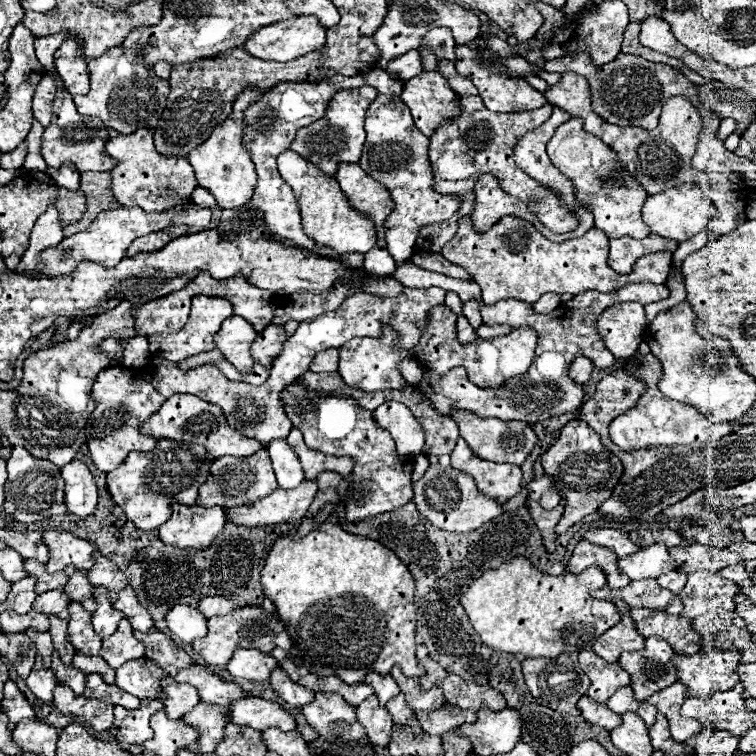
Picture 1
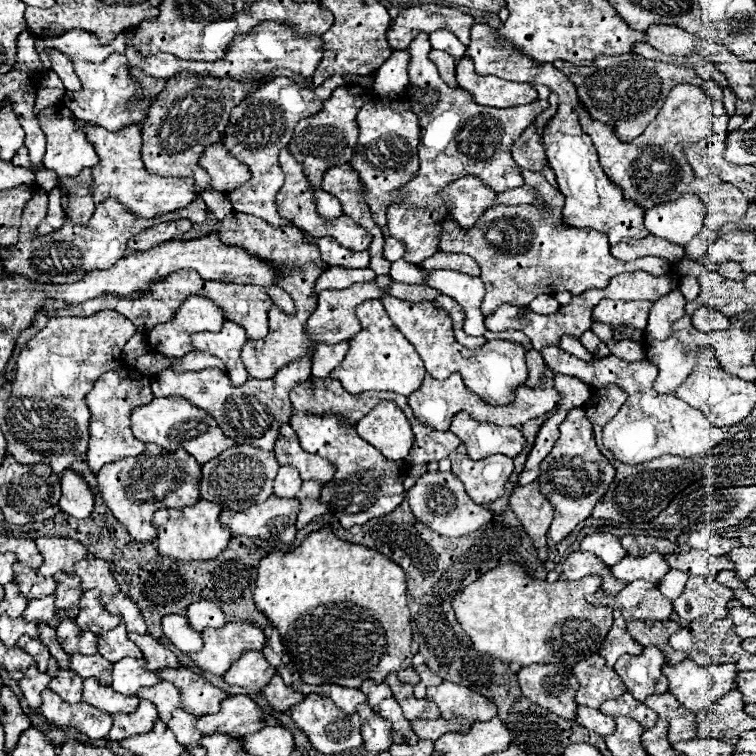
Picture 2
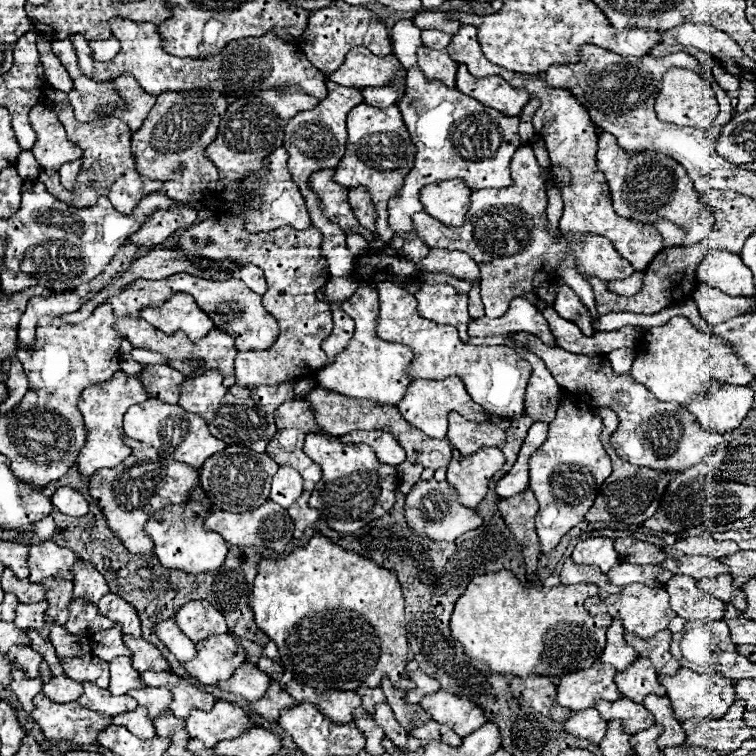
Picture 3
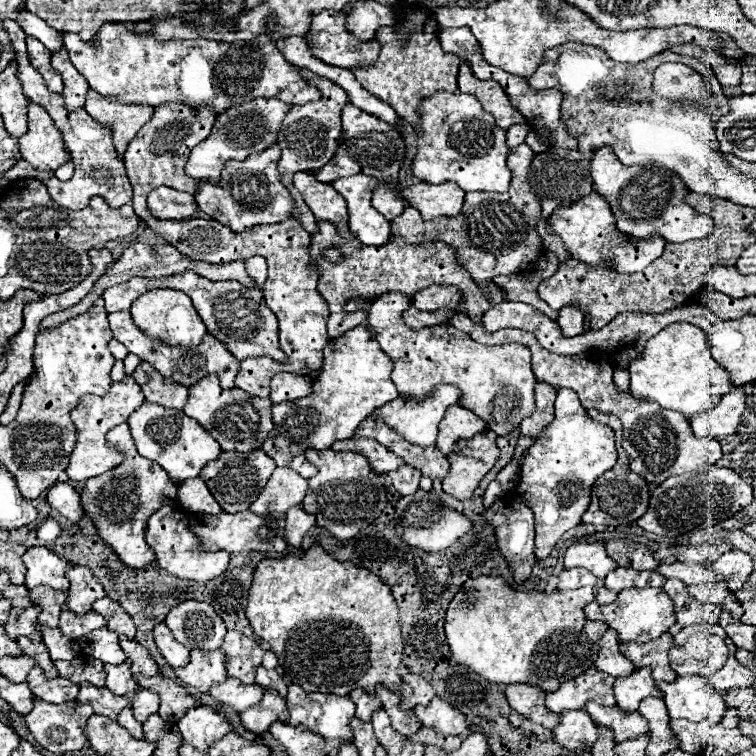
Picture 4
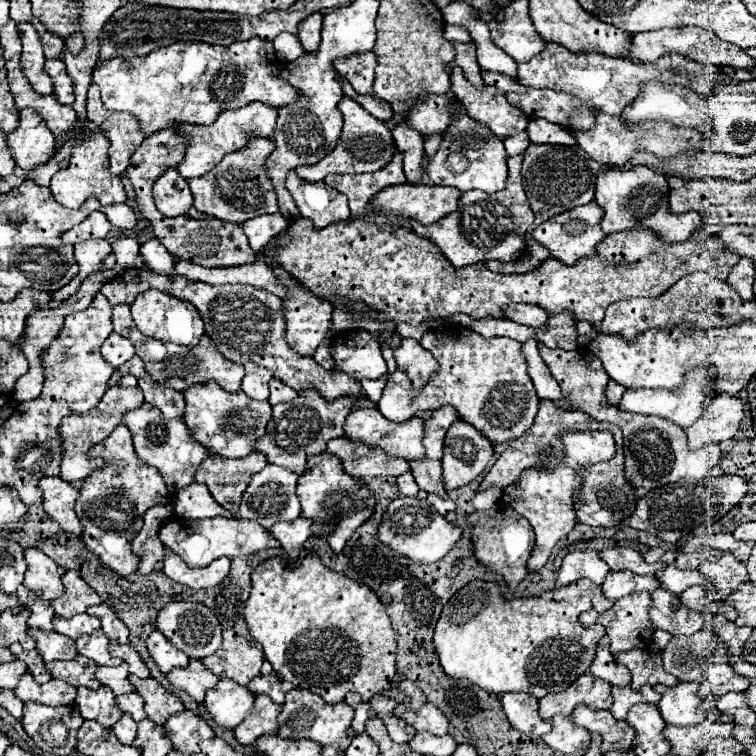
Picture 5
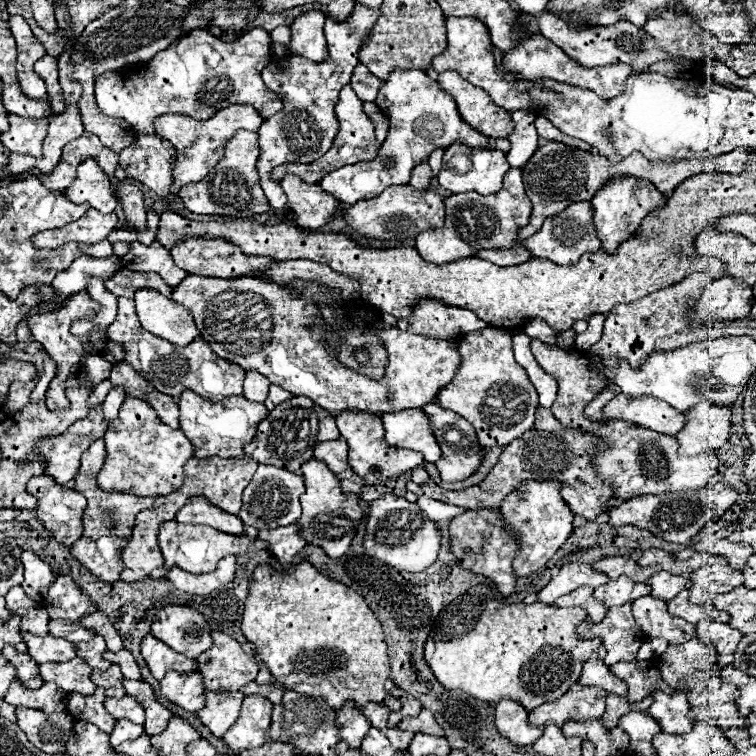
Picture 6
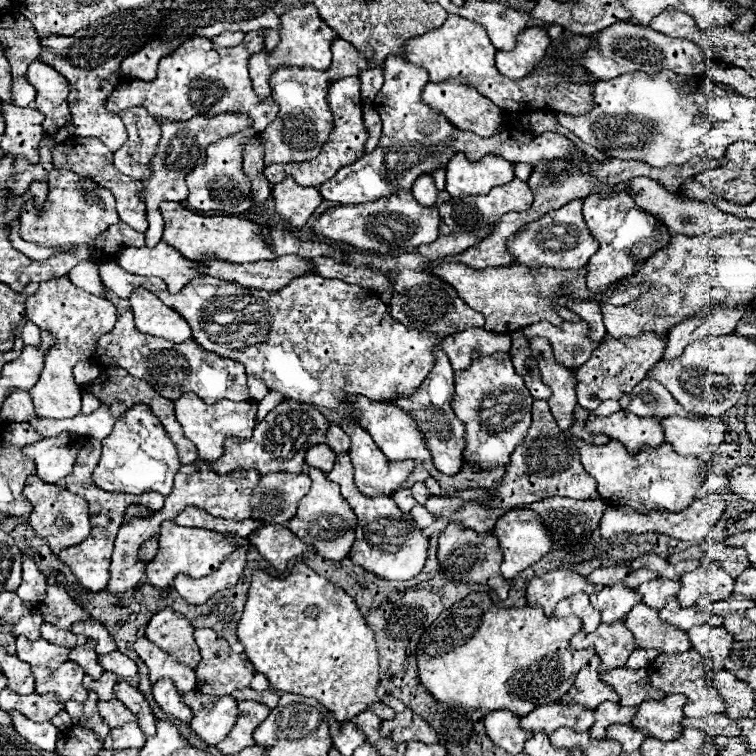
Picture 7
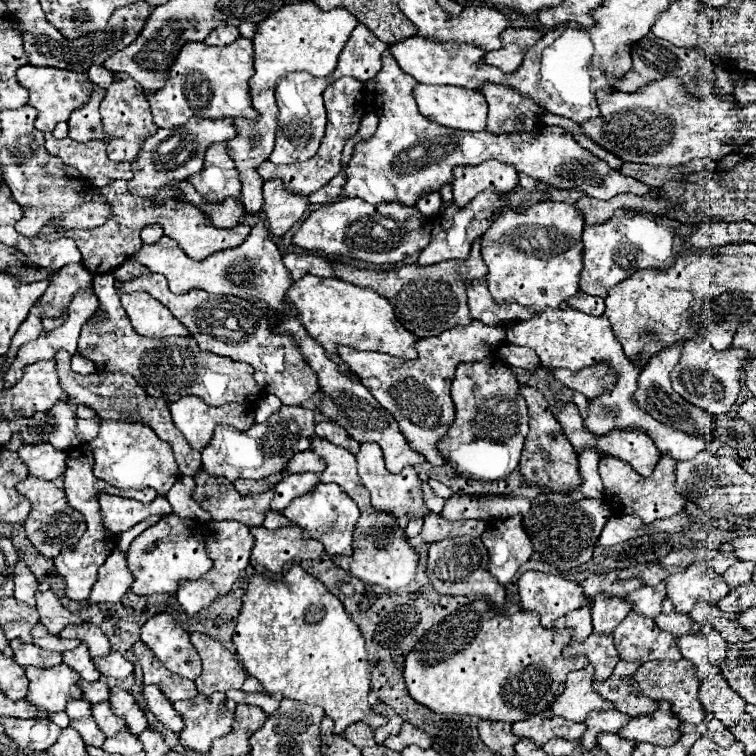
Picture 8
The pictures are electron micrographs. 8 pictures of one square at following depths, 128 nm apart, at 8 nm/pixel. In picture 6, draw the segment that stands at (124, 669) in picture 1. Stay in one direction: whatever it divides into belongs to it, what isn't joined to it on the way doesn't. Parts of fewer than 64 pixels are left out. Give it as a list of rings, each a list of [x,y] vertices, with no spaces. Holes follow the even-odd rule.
[[[110,666],[106,672],[92,672],[92,676],[90,676],[90,678],[94,680],[94,684],[96,684],[96,686],[106,688],[106,696],[122,698],[122,696],[126,694],[126,690],[124,690],[124,686],[122,686],[124,676],[122,676],[120,668]]]

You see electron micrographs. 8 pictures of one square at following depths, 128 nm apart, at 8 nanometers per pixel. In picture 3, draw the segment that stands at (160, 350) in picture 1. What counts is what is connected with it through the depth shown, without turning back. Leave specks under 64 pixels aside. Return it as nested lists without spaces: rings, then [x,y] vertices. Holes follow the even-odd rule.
[[[182,292],[174,294],[160,308],[144,308],[142,318],[166,334],[186,332],[190,340],[200,340],[214,328],[214,322],[202,308],[198,308],[196,300]]]

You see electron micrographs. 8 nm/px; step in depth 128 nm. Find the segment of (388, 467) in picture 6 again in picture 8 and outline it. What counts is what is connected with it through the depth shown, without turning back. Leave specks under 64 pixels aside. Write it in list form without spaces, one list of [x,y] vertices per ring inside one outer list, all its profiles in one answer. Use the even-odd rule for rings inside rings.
[[[362,442],[360,444],[360,452],[356,454],[358,460],[358,474],[360,474],[360,482],[364,484],[364,488],[370,492],[372,498],[372,506],[376,510],[384,510],[384,512],[392,512],[394,516],[402,516],[406,514],[408,518],[416,518],[416,516],[426,516],[430,510],[424,506],[422,502],[422,494],[420,494],[420,480],[414,468],[402,468],[402,472],[398,474],[390,474],[384,466],[384,458],[382,458],[382,450],[378,444],[374,442]]]

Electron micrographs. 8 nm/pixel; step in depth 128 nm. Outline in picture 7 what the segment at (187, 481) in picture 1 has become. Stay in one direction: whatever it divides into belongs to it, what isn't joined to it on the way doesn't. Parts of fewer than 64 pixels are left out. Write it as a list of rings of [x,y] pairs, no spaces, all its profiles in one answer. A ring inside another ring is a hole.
[[[90,440],[78,454],[78,462],[74,466],[74,472],[66,476],[66,488],[72,492],[72,494],[80,494],[88,500],[90,504],[90,524],[92,524],[92,530],[90,530],[90,536],[80,542],[80,544],[74,544],[70,548],[64,548],[58,556],[60,560],[72,568],[74,576],[78,578],[78,582],[92,590],[92,592],[100,592],[106,588],[108,580],[110,580],[110,556],[112,556],[112,548],[114,548],[114,540],[116,540],[116,532],[124,520],[124,514],[126,514],[126,508],[130,508],[130,504],[138,504],[138,506],[144,506],[144,508],[150,508],[150,510],[160,510],[162,504],[164,504],[164,498],[158,496],[156,492],[146,492],[146,494],[118,494],[118,492],[104,492],[100,490],[94,482],[92,482],[92,470],[96,468],[98,460],[100,460],[100,450],[102,450],[102,442],[100,440]]]

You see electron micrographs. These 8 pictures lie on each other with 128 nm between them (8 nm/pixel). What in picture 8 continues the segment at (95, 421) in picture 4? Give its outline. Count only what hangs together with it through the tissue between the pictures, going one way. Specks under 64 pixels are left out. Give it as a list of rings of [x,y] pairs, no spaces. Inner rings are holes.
[[[24,444],[18,450],[22,462],[26,462],[32,476],[42,480],[60,478],[66,472],[66,450],[58,450],[52,444]]]

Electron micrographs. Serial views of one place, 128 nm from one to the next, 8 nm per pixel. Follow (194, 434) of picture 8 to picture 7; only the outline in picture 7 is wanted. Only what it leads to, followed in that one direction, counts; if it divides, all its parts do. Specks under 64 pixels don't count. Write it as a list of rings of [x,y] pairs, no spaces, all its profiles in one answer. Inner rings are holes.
[[[182,396],[182,400],[176,400],[174,406],[176,406],[176,420],[184,428],[184,436],[198,448],[198,456],[206,462],[214,462],[222,456],[226,436],[250,438],[252,428],[256,424],[256,412],[258,412],[256,402],[220,400],[218,404],[208,406],[202,400],[198,400],[198,396]]]

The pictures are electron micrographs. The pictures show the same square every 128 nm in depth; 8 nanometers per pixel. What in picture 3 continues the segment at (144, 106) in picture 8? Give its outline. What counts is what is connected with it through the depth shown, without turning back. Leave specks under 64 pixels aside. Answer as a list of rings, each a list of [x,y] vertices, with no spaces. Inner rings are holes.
[[[176,208],[170,212],[154,212],[144,226],[130,236],[130,242],[136,246],[158,246],[168,240],[174,232],[192,226],[196,212],[190,208]]]

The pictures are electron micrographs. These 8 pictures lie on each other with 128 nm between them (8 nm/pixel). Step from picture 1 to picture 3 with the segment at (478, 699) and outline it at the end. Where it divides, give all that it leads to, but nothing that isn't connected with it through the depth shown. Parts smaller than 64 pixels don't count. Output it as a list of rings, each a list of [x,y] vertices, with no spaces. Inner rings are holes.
[[[438,690],[434,694],[424,696],[420,700],[420,706],[428,714],[432,714],[432,720],[446,724],[458,736],[468,736],[486,722],[482,708],[478,708],[472,700],[454,696],[446,690]]]

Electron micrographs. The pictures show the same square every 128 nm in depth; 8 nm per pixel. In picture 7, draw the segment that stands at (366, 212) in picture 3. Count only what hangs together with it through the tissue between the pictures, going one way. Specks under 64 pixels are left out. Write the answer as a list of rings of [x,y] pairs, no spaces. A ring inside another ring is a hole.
[[[390,56],[384,62],[384,86],[374,100],[374,108],[384,122],[380,144],[374,152],[364,154],[358,162],[340,168],[330,180],[320,184],[318,190],[324,200],[340,204],[364,204],[398,190],[410,190],[420,174],[434,172],[436,166],[446,166],[456,150],[464,152],[470,160],[480,160],[486,154],[494,154],[502,156],[508,162],[528,162],[530,166],[536,166],[542,160],[572,156],[572,160],[580,164],[582,172],[590,170],[590,162],[586,160],[586,156],[570,140],[554,132],[534,136],[506,130],[502,132],[502,136],[494,138],[480,138],[474,136],[474,132],[458,132],[458,128],[454,128],[446,120],[446,116],[422,104],[422,86],[426,84],[428,74],[424,72],[424,68],[406,64],[406,60],[398,56]]]

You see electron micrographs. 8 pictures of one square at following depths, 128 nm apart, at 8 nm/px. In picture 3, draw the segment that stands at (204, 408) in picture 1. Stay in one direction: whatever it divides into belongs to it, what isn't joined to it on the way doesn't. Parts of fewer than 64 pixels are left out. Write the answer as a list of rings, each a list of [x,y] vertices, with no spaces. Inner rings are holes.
[[[148,398],[146,402],[128,408],[128,412],[124,414],[124,434],[128,438],[154,446],[164,458],[176,458],[194,468],[200,468],[204,460],[226,448],[222,440],[210,434],[208,424],[200,416],[186,412],[178,404],[162,404],[162,400],[154,400],[154,398]]]

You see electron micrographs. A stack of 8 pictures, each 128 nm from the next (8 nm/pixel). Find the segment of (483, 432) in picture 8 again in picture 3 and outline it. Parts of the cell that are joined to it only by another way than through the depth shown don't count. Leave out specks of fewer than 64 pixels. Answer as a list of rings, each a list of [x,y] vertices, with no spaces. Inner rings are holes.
[[[378,284],[378,298],[380,298],[380,320],[378,320],[378,336],[388,342],[400,342],[408,344],[414,352],[414,364],[410,368],[410,376],[416,378],[432,378],[432,380],[444,380],[448,376],[458,376],[464,384],[468,394],[476,404],[480,404],[484,410],[488,410],[494,416],[506,416],[506,418],[516,418],[524,410],[524,392],[526,384],[530,378],[530,364],[516,354],[508,346],[472,346],[472,344],[462,344],[458,338],[458,330],[446,324],[438,324],[432,320],[426,320],[418,314],[416,308],[416,298],[412,294],[406,294],[398,284]]]

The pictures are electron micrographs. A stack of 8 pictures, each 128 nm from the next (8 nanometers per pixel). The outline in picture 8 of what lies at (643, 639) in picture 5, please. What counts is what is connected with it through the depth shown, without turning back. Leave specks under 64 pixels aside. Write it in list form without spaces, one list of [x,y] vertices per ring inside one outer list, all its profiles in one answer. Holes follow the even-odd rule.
[[[592,634],[582,644],[572,640],[562,654],[564,658],[580,656],[580,654],[588,656],[590,664],[594,664],[594,680],[606,680],[608,676],[612,676],[614,666],[618,664],[618,650],[612,634],[602,634],[602,636]]]

